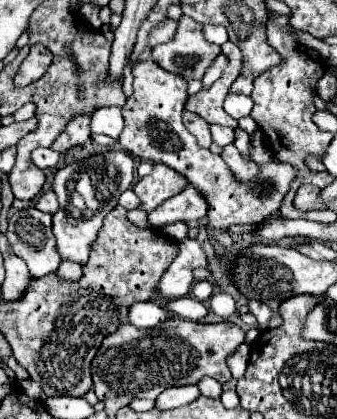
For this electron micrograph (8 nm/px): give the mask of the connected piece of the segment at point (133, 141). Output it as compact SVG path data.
M164 18L148 34L148 44L132 68L134 92L122 106L124 130L118 142L132 156L138 156L150 162L162 162L174 168L176 172L186 176L192 186L196 186L202 194L206 194L206 200L210 204L210 212L208 212L210 222L206 226L206 232L210 234L212 246L216 250L224 250L224 246L218 244L212 238L212 234L226 232L230 224L238 224L238 222L257 224L266 216L278 212L290 190L292 180L296 178L296 168L276 158L270 158L264 166L260 166L260 174L254 180L244 184L234 180L234 174L230 172L230 168L220 156L214 156L208 148L198 146L194 136L182 124L182 110L186 104L186 86L188 86L186 80L162 70L152 60L152 48L160 42L168 42L176 34L176 26L178 26L178 20Z

